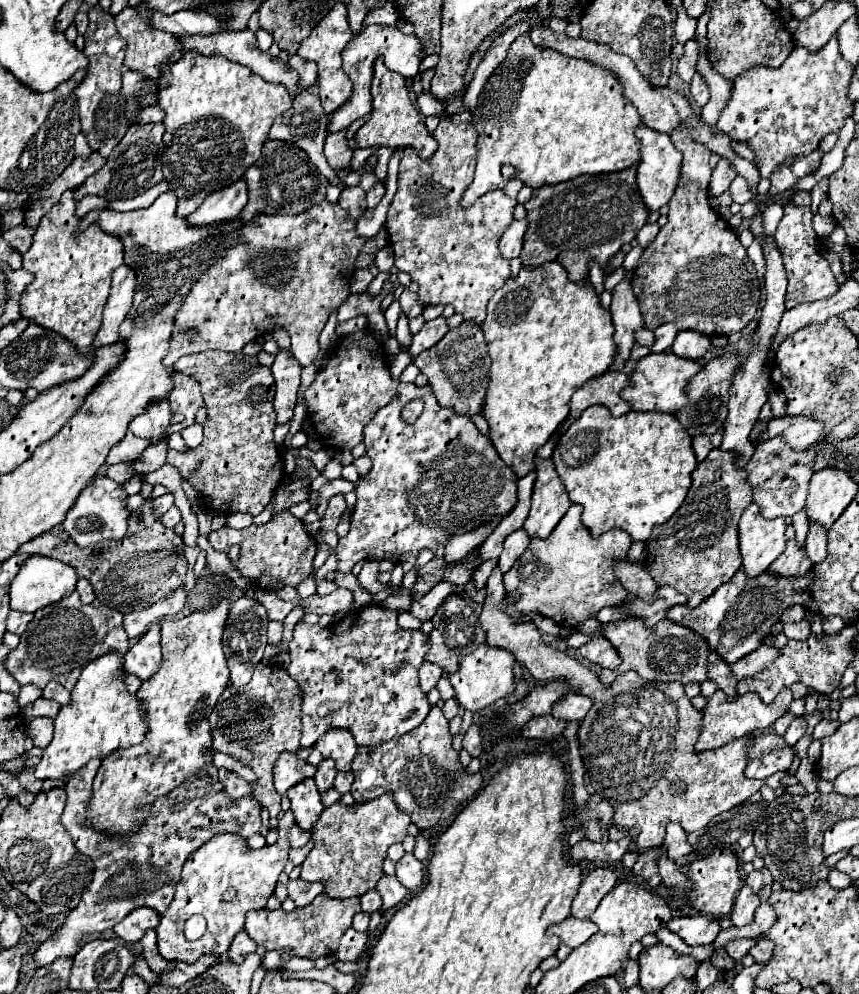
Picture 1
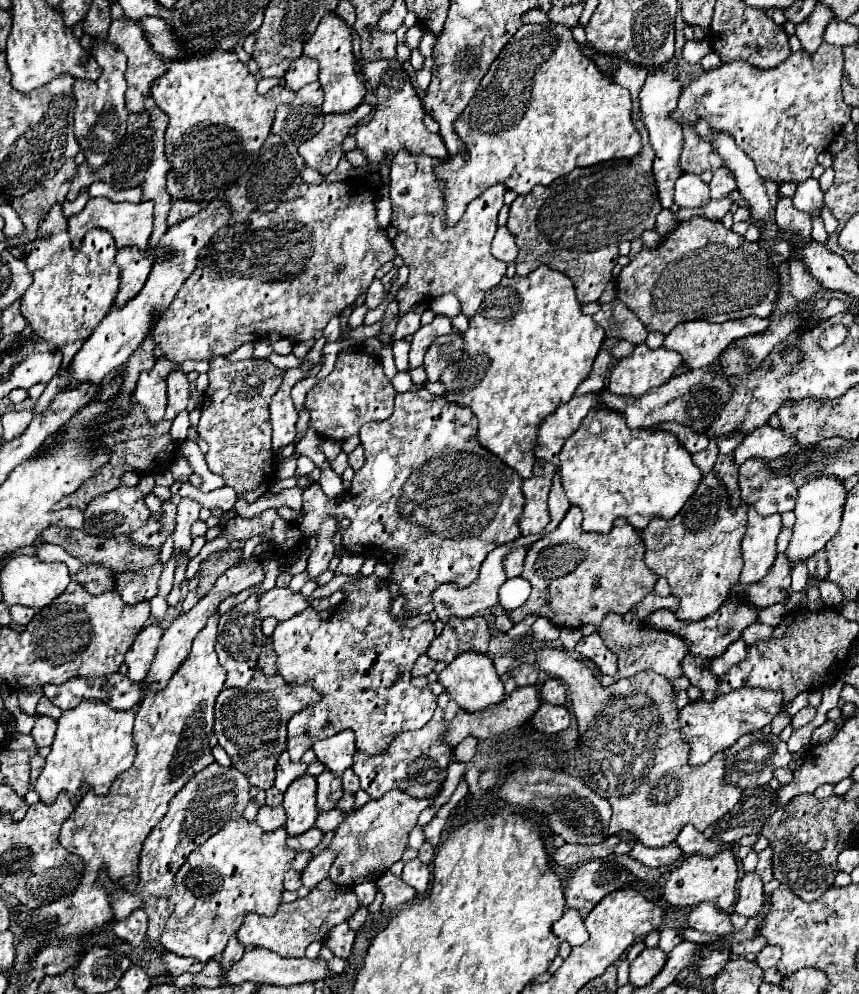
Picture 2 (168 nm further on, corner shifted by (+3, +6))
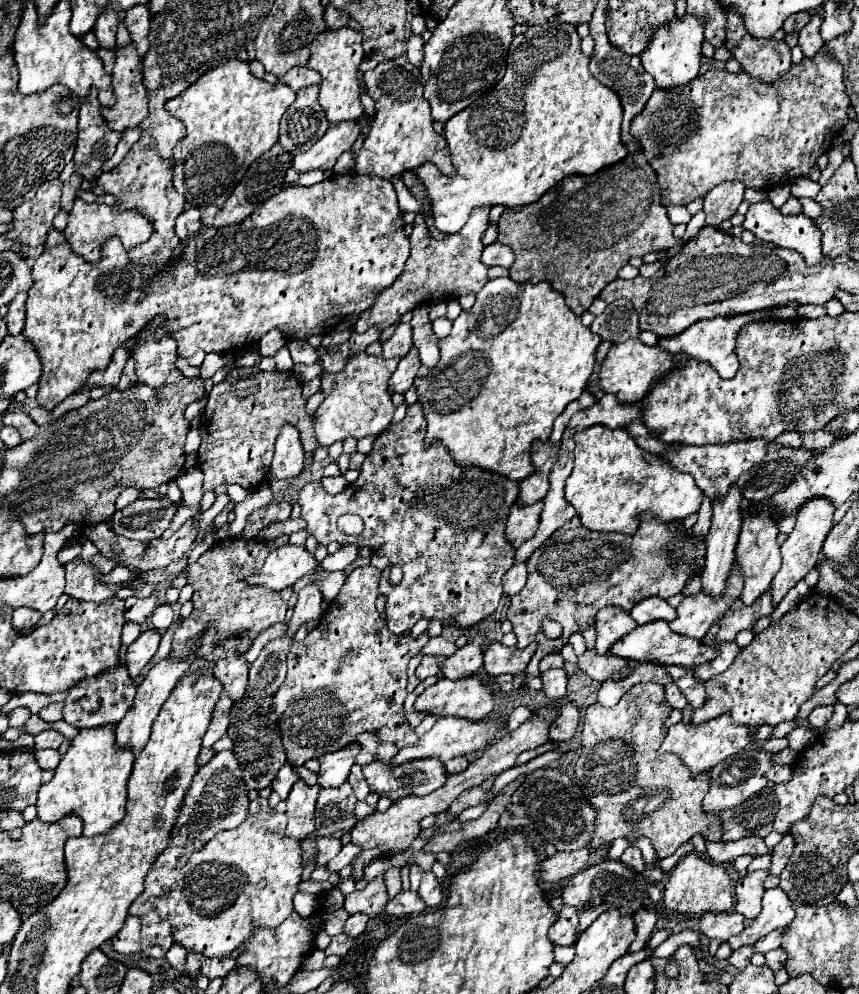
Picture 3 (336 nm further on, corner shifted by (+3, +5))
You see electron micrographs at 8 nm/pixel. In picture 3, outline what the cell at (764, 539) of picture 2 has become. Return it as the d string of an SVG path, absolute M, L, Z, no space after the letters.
M748 512L742 520L742 530L736 546L736 560L742 566L744 572L744 590L740 594L740 600L744 604L752 604L762 592L770 588L770 582L774 574L780 570L782 556L778 546L778 524L772 514L768 512Z

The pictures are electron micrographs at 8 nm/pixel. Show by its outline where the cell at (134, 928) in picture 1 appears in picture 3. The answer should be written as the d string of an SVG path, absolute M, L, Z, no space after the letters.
M128 916L122 930L112 938L112 946L120 954L140 952L140 918Z

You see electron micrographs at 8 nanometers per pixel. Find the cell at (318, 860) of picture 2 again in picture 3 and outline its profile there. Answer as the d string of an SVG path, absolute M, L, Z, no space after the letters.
M346 844L346 846L342 846L340 854L336 854L336 858L332 858L332 862L328 862L326 868L328 868L330 872L338 872L338 870L342 870L346 864L350 864L352 858L354 858L358 852L360 852L358 846L354 846L354 844Z

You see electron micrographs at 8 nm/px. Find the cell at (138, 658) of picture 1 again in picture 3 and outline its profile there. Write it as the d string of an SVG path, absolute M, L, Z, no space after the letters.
M146 630L142 632L130 646L128 646L128 654L126 654L126 668L128 674L136 680L140 676L140 672L144 670L144 666L150 662L150 658L156 654L160 644L160 632L156 630Z

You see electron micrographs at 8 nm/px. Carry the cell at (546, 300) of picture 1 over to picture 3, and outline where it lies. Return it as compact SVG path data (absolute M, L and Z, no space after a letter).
M494 278L490 280L484 290L480 290L476 294L476 304L472 306L472 310L468 312L462 312L456 320L454 320L454 326L452 326L452 332L440 340L440 362L430 370L430 374L426 378L416 378L414 384L418 388L418 400L420 404L424 406L424 414L426 414L426 422L428 422L428 428L426 428L426 442L432 442L434 438L442 440L444 446L450 450L452 458L456 458L458 464L462 466L482 466L486 470L494 470L498 474L504 474L508 476L510 480L524 480L528 478L532 472L534 472L534 466L532 466L532 460L530 460L530 444L532 440L540 438L540 440L546 440L552 432L552 422L556 420L556 416L572 402L576 400L592 370L594 370L594 352L598 348L598 344L602 342L602 338L598 334L592 334L588 326L584 326L580 322L580 318L576 318L576 314L572 314L572 310L566 306L564 302L564 296L556 290L552 290L552 286L548 282L540 282L540 284L530 284L528 286L520 286L520 282L512 282L512 278Z

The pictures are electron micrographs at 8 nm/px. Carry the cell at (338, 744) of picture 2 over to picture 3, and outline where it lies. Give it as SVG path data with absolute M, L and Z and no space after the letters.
M348 744L348 746L344 746L332 754L322 754L318 758L318 762L320 762L318 784L324 788L336 788L342 782L346 782L358 752L360 752L358 744Z

